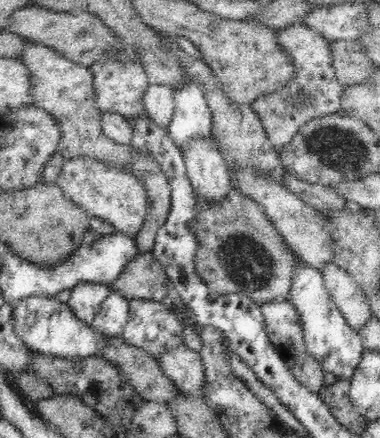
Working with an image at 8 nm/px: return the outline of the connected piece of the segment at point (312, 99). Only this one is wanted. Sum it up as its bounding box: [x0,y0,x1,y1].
[251,23,343,151]

